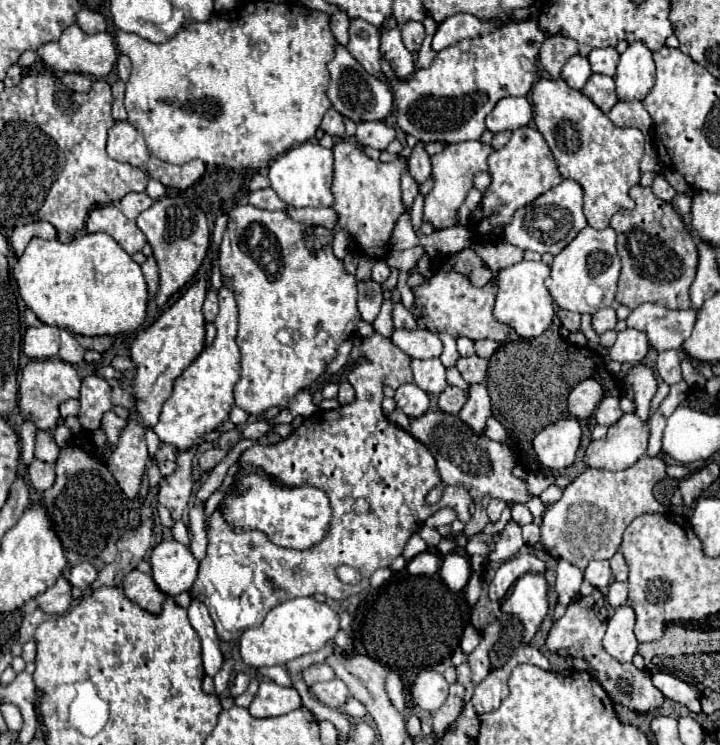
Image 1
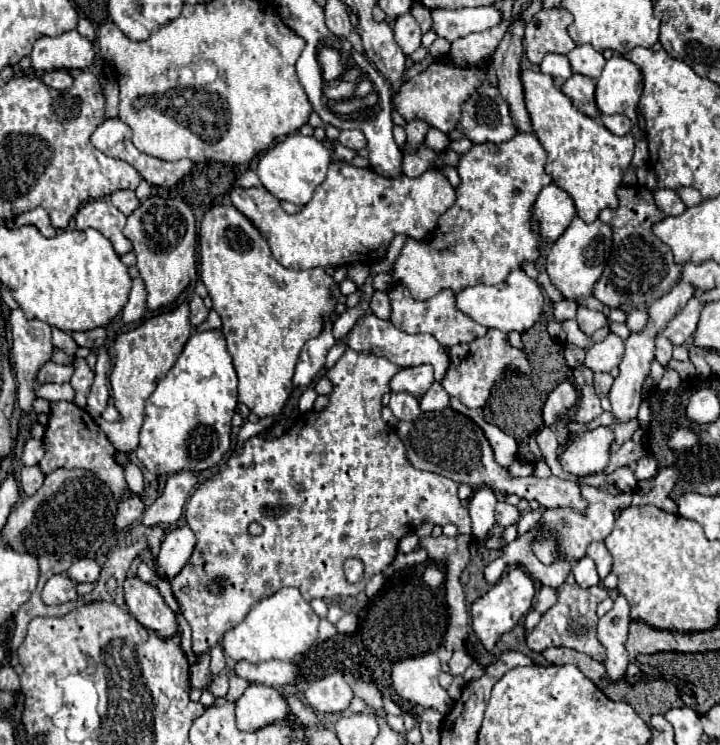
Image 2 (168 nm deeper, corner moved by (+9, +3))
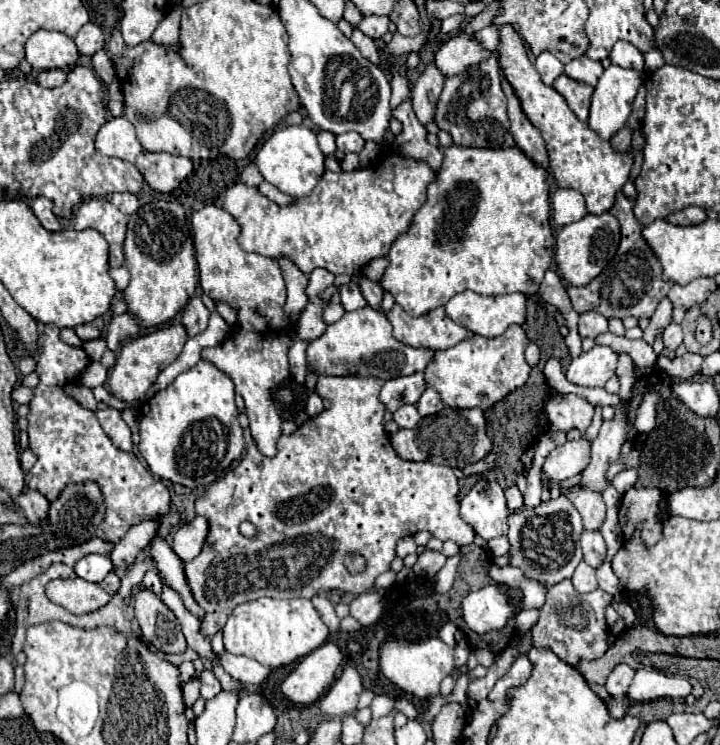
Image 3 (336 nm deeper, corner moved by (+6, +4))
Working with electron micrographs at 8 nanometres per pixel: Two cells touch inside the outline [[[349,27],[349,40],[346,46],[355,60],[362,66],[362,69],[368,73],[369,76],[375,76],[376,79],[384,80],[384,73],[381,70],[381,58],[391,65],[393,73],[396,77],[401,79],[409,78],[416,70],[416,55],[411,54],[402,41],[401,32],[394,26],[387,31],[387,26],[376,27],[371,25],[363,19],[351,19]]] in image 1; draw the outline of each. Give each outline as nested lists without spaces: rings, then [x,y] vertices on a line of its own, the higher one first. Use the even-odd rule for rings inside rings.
[[[351,19],[350,22],[347,50],[369,76],[384,80],[381,70],[380,27],[363,19]]]
[[[380,26],[380,52],[391,65],[396,77],[409,78],[416,70],[416,55],[405,48],[399,29],[391,26],[387,31],[387,28],[387,26]]]

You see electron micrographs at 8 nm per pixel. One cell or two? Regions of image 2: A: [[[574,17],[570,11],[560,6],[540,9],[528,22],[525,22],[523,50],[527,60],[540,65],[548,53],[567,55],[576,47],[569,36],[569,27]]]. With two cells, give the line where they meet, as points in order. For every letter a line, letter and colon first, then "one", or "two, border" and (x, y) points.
A: one

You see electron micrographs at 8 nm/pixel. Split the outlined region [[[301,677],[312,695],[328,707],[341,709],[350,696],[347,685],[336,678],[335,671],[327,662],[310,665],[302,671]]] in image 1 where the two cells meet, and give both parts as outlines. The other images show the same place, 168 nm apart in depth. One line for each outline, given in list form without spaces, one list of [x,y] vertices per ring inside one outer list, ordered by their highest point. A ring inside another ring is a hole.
[[[322,662],[314,663],[314,665],[310,665],[310,667],[304,669],[301,677],[304,679],[305,684],[311,686],[317,682],[331,681],[336,678],[336,673],[327,662]]]
[[[339,678],[314,683],[314,685],[308,686],[308,689],[318,701],[336,709],[341,709],[350,696],[347,685]]]

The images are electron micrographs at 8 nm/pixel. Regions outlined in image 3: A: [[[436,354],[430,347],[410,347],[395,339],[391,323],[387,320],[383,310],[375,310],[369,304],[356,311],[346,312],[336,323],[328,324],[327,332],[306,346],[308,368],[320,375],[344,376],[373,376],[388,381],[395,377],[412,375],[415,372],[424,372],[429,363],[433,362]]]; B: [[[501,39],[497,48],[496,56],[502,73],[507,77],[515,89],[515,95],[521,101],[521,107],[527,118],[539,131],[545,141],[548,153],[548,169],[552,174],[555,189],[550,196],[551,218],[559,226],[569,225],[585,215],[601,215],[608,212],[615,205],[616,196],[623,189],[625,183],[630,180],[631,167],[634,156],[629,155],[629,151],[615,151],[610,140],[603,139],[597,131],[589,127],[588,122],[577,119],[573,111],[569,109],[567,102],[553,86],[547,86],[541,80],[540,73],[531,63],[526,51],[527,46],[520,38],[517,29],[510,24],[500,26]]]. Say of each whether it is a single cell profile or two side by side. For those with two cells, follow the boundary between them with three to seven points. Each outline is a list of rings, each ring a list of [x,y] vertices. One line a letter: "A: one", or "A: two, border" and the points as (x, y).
A: one
B: two, border (555, 187), (574, 188), (584, 199), (584, 205), (588, 213)

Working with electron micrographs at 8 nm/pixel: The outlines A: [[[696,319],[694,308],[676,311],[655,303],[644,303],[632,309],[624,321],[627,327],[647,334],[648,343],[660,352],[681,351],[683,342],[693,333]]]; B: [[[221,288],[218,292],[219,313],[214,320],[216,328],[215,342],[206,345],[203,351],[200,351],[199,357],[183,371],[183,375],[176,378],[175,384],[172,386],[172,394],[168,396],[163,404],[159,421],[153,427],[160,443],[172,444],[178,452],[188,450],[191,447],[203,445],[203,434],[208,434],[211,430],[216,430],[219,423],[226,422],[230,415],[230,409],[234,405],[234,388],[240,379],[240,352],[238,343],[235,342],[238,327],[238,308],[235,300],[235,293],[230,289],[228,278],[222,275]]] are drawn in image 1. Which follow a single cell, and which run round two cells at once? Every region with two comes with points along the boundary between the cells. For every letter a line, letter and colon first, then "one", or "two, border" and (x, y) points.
A: one
B: one

